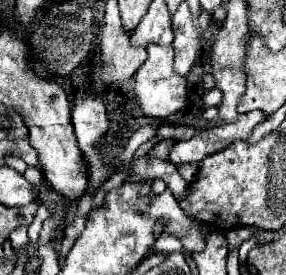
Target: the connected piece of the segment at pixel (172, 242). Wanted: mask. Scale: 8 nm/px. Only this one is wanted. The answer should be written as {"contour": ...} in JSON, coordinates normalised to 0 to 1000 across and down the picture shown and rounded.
{"contour":[[[566,847],[545,876],[538,876],[538,891],[531,891],[531,913],[545,913],[545,920],[573,920],[573,927],[587,927],[587,920],[622,920],[622,913],[636,913],[636,884],[629,884],[629,869],[615,869],[608,855],[587,855],[587,847]]]}

